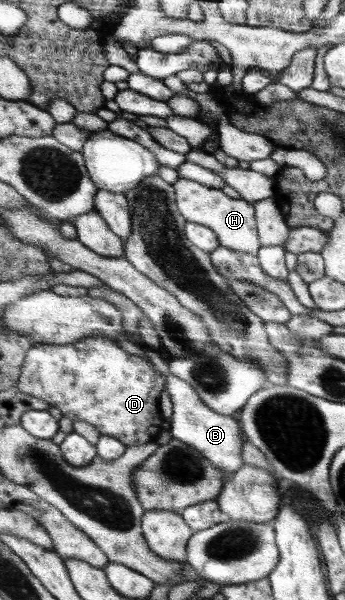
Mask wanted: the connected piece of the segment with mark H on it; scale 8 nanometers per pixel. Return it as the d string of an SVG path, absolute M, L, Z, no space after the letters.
M178 179L174 182L174 187L179 212L187 221L211 228L219 237L219 243L232 252L258 255L261 247L256 230L255 210L247 200L231 198L222 189L212 188L195 180Z

